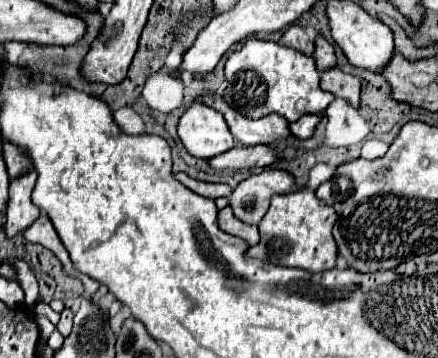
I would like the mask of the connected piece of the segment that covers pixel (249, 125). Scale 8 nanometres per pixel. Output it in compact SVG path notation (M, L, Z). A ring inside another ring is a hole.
M211 93L203 95L203 103L217 109L225 117L227 127L231 129L233 137L241 145L257 145L257 143L267 145L277 139L289 139L289 129L287 129L289 123L285 121L285 117L265 115L255 121L255 119L249 119L249 117L237 113L229 103L225 103L223 97L211 95Z

